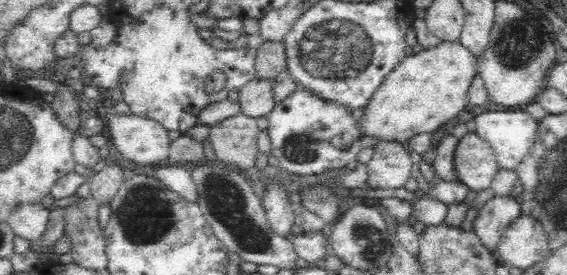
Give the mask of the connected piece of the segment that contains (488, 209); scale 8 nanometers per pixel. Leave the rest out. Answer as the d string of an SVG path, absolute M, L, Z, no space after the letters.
M495 196L478 210L478 214L473 221L474 232L488 250L495 251L497 249L496 243L500 240L503 231L521 214L521 204L517 202L516 198L511 196Z

